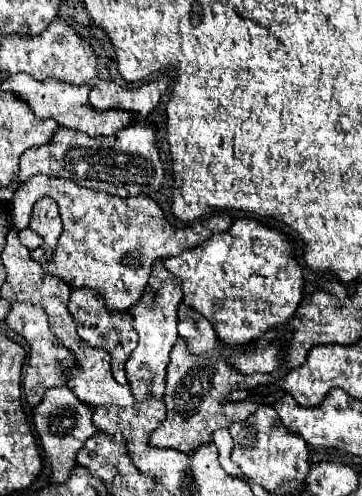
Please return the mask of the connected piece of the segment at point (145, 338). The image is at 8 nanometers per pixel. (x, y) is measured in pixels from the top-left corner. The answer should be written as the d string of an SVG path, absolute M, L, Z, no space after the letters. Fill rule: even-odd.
M163 260L155 262L153 270L151 270L151 278L145 286L143 298L131 306L129 314L133 318L133 326L139 334L139 344L135 348L135 352L131 354L131 358L125 364L125 372L129 378L129 386L131 392L135 394L137 400L147 398L149 394L153 394L155 398L163 398L165 394L165 368L169 364L169 352L177 342L177 308L183 302L181 296L181 286L179 286L179 278L171 278L171 274L167 274L167 268L163 266Z

